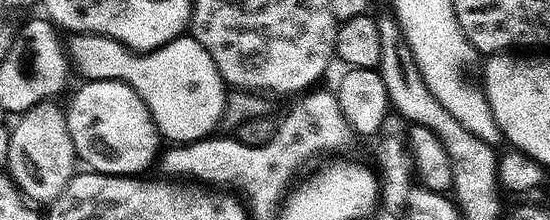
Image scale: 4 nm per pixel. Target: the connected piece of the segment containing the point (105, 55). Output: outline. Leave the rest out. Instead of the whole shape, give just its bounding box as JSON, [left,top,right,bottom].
[67,34,227,144]

